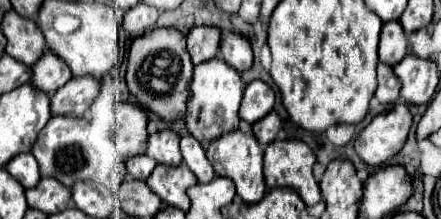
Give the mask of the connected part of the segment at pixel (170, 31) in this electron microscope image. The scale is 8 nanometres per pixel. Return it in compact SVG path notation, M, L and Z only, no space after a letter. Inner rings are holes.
M175 27L151 29L131 43L127 61L127 87L143 107L151 109L161 119L175 121L185 117L191 75L193 63L185 49L185 35Z

